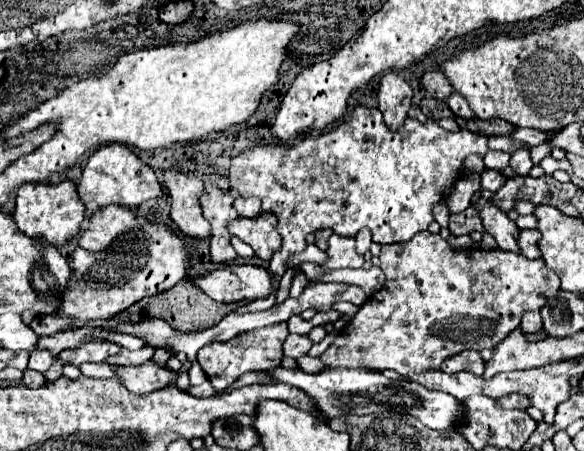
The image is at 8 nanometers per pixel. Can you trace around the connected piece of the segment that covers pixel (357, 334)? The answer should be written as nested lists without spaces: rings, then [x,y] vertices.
[[[420,232],[418,236],[414,236],[414,240],[402,242],[402,244],[386,244],[382,246],[380,252],[380,268],[386,274],[386,284],[380,292],[376,292],[374,296],[370,296],[358,310],[358,314],[352,318],[352,322],[332,340],[330,348],[320,356],[320,360],[330,366],[330,368],[368,368],[374,372],[384,372],[384,370],[396,370],[402,376],[414,376],[414,374],[422,374],[428,372],[432,368],[440,368],[440,364],[462,352],[462,350],[484,350],[484,348],[494,348],[498,342],[502,342],[514,328],[520,326],[520,318],[526,310],[538,310],[542,308],[542,304],[546,304],[546,300],[550,296],[556,296],[558,288],[560,288],[560,278],[546,268],[544,260],[526,260],[524,256],[520,256],[518,252],[506,252],[506,250],[480,250],[480,248],[472,248],[472,250],[452,250],[448,246],[448,242],[440,236],[440,234],[430,234],[430,232]]]

